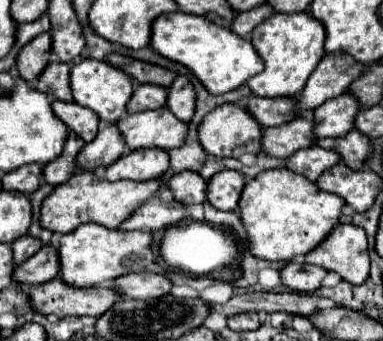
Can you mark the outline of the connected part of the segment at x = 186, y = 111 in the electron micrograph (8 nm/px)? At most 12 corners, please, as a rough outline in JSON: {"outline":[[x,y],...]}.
{"outline":[[175,77],[165,107],[189,121],[195,91],[187,77]]}

